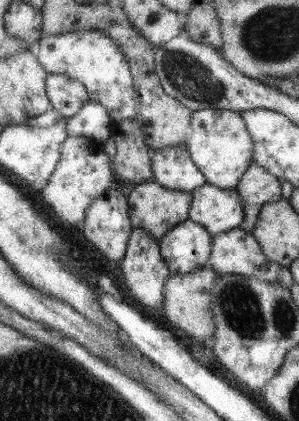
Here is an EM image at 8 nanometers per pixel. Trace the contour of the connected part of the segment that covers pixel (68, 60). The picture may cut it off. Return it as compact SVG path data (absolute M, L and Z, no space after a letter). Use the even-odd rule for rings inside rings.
M77 30L68 34L49 35L38 41L35 53L47 74L63 74L81 82L89 100L99 102L106 109L113 128L125 120L135 120L139 115L140 102L131 66L120 52L119 46L99 30Z

